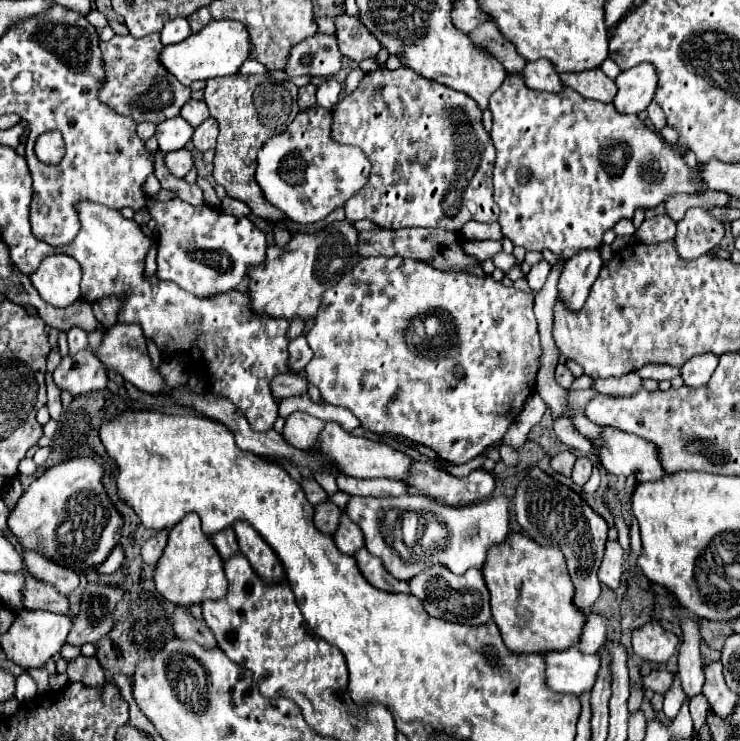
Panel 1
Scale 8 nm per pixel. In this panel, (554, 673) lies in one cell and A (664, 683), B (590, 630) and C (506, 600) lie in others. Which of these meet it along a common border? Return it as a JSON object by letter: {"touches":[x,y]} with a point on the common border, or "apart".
{"A":"apart","B":{"touches":[584,651]},"C":{"touches":[560,651]}}

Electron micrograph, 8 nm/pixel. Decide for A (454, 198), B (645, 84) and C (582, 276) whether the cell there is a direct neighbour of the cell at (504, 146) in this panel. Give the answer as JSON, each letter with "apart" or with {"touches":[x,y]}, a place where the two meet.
{"A":{"touches":[492,176]},"B":{"touches":[621,112]},"C":{"touches":[583,250]}}

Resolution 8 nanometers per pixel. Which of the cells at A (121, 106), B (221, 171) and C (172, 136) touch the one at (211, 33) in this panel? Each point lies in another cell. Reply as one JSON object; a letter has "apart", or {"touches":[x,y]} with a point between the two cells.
{"A":{"touches":[169,71]},"B":{"touches":[223,77]},"C":"apart"}

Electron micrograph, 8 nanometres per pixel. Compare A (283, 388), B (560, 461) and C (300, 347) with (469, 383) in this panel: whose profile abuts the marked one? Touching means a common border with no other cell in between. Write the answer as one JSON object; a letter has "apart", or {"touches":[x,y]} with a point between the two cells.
{"A":{"touches":[306,378]},"B":"apart","C":{"touches":[312,352]}}

